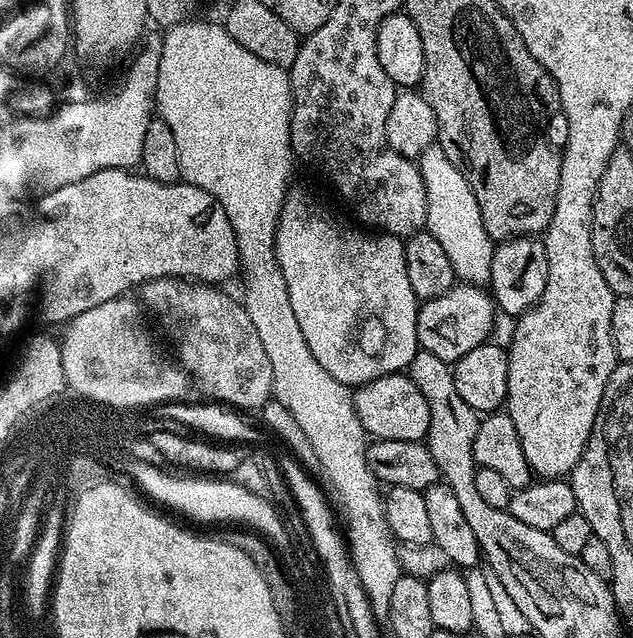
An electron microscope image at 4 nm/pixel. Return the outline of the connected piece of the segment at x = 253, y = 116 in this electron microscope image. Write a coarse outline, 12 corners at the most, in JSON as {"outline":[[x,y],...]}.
{"outline":[[220,23],[164,29],[181,180],[235,230],[278,400],[345,511],[378,621],[403,573],[353,392],[311,354],[275,250],[284,68]]}

